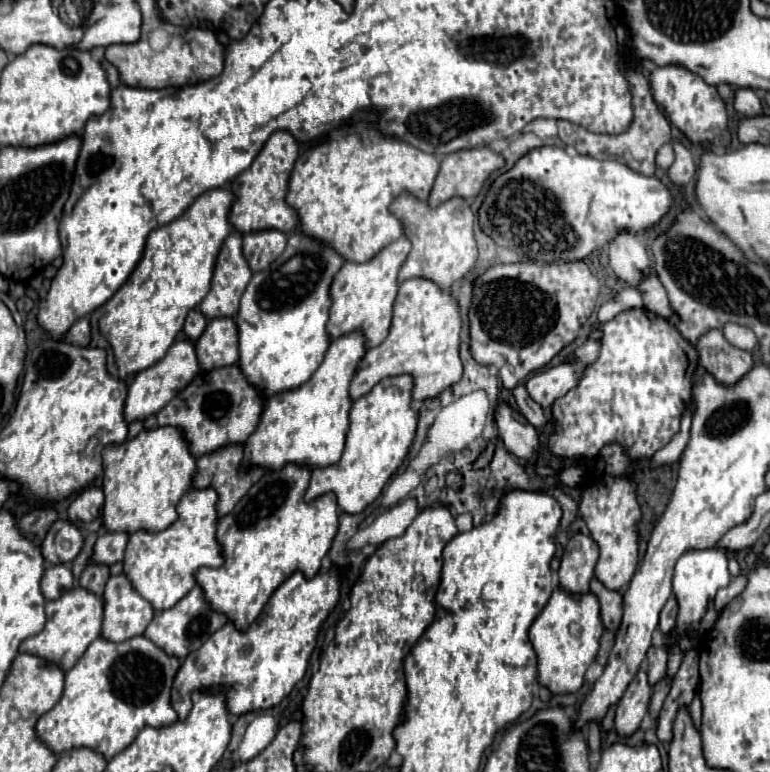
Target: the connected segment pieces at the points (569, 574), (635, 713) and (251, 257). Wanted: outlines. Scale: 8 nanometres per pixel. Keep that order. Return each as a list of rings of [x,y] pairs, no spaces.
[[[583,533],[569,539],[559,567],[559,587],[567,593],[589,593],[589,581],[599,559],[597,543]]]
[[[639,669],[635,679],[629,683],[625,695],[617,703],[615,731],[621,737],[631,737],[639,729],[643,717],[647,715],[649,697],[651,697],[651,687],[647,683],[647,673]]]
[[[263,229],[263,231],[251,231],[243,237],[243,255],[251,267],[253,273],[259,269],[265,269],[279,253],[283,253],[287,243],[287,235],[277,229]]]

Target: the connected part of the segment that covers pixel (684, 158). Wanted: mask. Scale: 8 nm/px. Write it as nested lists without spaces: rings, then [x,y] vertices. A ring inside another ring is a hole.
[[[673,143],[675,163],[669,167],[669,179],[677,185],[687,185],[695,177],[695,159],[681,143]]]

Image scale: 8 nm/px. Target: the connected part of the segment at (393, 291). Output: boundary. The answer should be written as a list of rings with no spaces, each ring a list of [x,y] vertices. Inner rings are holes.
[[[401,237],[389,243],[387,247],[383,247],[367,263],[347,261],[343,265],[343,269],[335,275],[335,281],[331,283],[333,305],[331,305],[331,321],[327,323],[327,329],[331,329],[331,339],[361,329],[367,337],[367,347],[371,349],[377,347],[387,337],[393,319],[393,303],[399,291],[397,273],[405,263],[409,251],[411,251],[411,241],[407,237]]]

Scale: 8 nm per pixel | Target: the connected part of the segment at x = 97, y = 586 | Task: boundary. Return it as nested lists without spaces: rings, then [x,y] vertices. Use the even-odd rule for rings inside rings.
[[[91,563],[85,567],[81,579],[79,579],[79,585],[83,585],[85,589],[91,589],[93,593],[103,593],[105,589],[105,583],[109,579],[109,567],[107,565],[99,565],[99,563]]]

